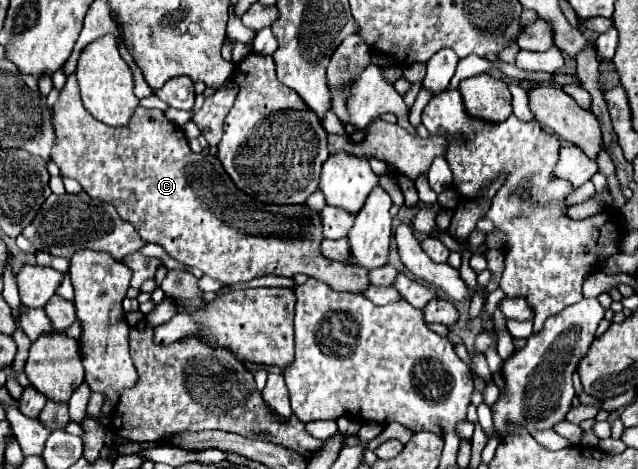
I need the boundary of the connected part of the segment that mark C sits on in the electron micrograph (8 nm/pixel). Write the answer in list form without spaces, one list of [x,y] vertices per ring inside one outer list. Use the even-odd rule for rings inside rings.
[[[71,75],[53,105],[53,129],[55,143],[51,159],[59,165],[63,177],[71,177],[93,197],[111,203],[121,219],[135,225],[145,243],[157,243],[173,259],[201,269],[205,275],[219,283],[251,281],[253,277],[275,273],[293,277],[305,273],[345,293],[363,293],[369,287],[369,271],[361,267],[349,267],[345,263],[329,261],[319,253],[321,217],[305,205],[265,205],[249,197],[235,187],[231,177],[223,171],[221,163],[213,155],[197,155],[189,149],[181,127],[171,123],[161,109],[137,107],[133,119],[125,127],[109,127],[99,123],[81,103],[75,75]]]

